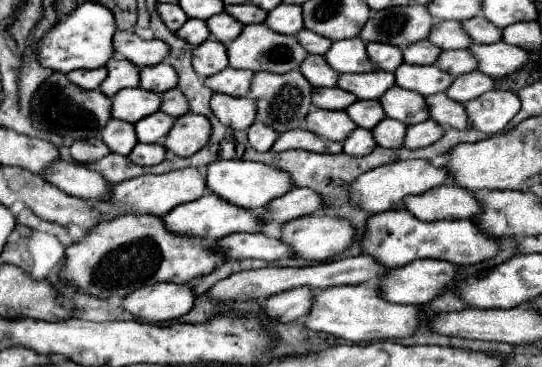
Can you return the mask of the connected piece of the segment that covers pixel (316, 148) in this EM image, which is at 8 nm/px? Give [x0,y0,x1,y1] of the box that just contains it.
[272,130,342,154]

